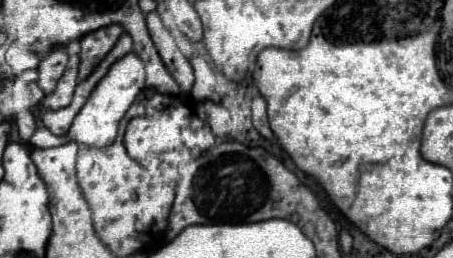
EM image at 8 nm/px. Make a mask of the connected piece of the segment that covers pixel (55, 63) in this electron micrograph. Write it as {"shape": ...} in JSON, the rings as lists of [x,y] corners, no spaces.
{"shape":[[[55,45],[39,63],[37,67],[37,73],[39,73],[39,87],[45,91],[45,93],[51,93],[59,81],[59,77],[63,75],[63,69],[67,65],[67,47],[65,45]]]}

